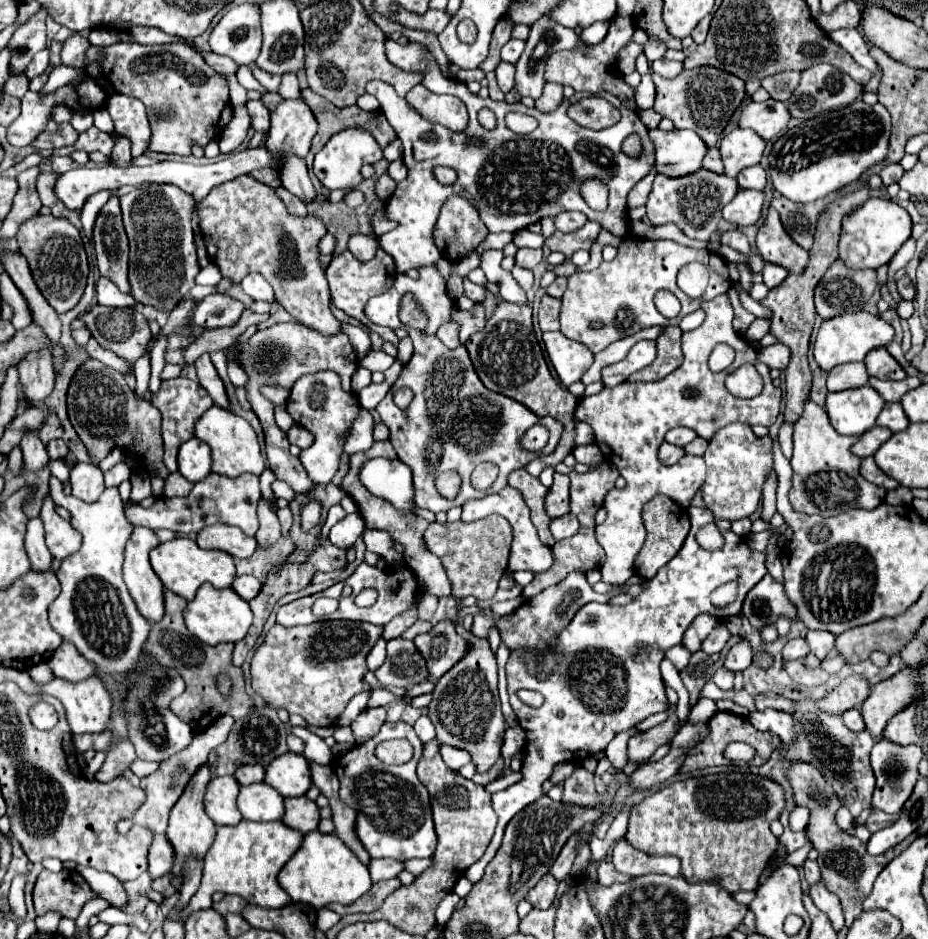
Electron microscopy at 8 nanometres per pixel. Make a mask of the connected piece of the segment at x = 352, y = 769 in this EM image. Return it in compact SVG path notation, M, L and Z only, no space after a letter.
M402 721L388 723L384 739L408 739L414 745L414 757L406 765L380 765L374 755L378 737L364 745L354 745L346 755L336 759L336 773L340 779L340 799L358 811L356 833L366 851L376 857L394 857L398 861L414 857L432 857L436 849L436 831L430 811L428 791L416 777L416 765L422 757L422 741L416 737L412 725Z

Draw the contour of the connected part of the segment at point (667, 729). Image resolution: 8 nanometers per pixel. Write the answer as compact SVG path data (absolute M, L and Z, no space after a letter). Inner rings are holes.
M672 713L664 723L652 727L646 733L636 733L628 741L628 763L644 763L648 761L654 751L664 745L668 739L674 737L676 731L676 715Z

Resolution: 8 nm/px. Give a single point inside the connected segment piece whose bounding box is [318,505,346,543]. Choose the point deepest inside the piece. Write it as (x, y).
(336, 512)

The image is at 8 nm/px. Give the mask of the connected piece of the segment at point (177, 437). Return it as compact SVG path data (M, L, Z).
M176 377L170 381L162 381L160 391L156 395L152 395L152 405L160 409L162 413L162 443L164 443L164 465L170 473L178 471L178 449L184 441L194 437L194 425L196 421L204 415L204 411L208 411L212 407L212 399L206 395L206 391L184 377Z

